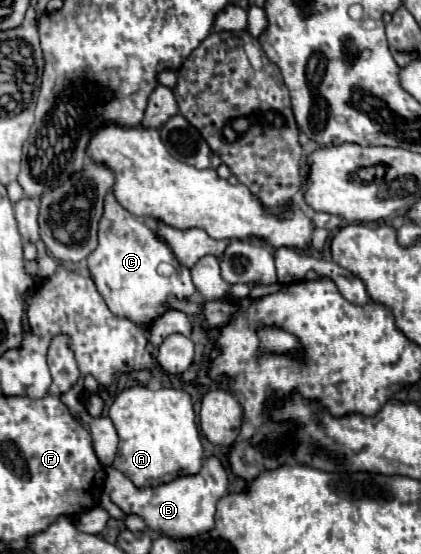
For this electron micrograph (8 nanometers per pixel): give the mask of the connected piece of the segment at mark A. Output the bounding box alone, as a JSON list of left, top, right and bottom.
[108,386,204,488]

